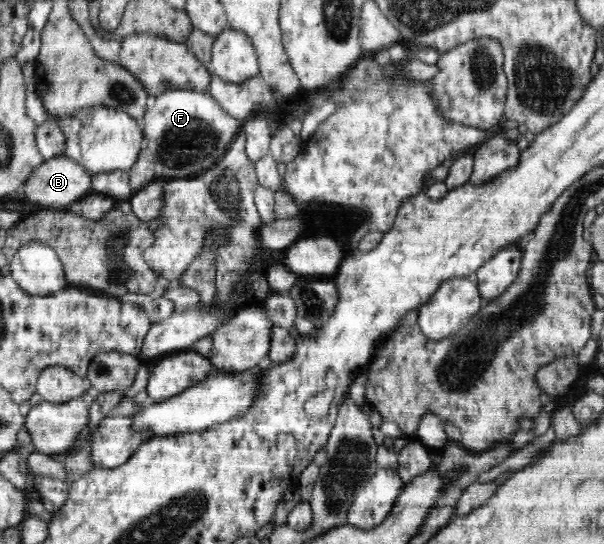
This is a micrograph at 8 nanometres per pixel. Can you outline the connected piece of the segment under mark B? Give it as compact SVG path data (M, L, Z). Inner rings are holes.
M62 155L40 164L24 184L24 193L28 193L32 200L34 197L40 199L40 205L45 209L66 209L66 206L73 201L79 201L83 196L90 194L91 177L91 174L82 165Z

